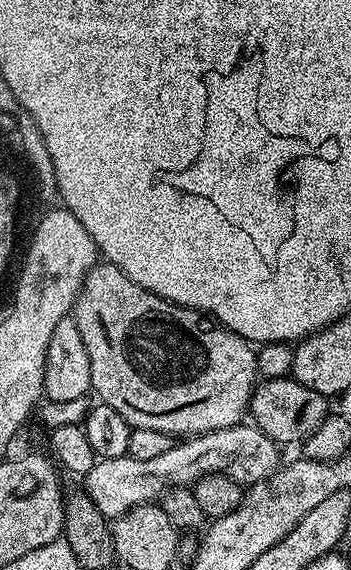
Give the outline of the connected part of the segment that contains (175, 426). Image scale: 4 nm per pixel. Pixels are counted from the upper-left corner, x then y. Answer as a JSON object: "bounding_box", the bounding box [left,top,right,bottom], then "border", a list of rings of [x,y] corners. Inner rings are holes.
{"bounding_box":[72,261,260,437],"border":[[[99,261],[86,275],[82,292],[74,303],[72,318],[76,321],[76,329],[80,329],[80,337],[84,337],[84,349],[88,349],[88,361],[92,365],[90,385],[93,394],[95,396],[98,394],[98,399],[103,404],[116,409],[124,421],[130,424],[131,428],[156,429],[171,437],[193,437],[216,429],[235,427],[237,423],[243,422],[247,418],[250,398],[254,396],[255,386],[260,379],[258,356],[250,340],[240,337],[234,331],[229,331],[227,327],[223,327],[221,323],[211,319],[209,315],[194,311],[190,307],[181,307],[178,303],[170,302],[169,299],[161,299],[156,293],[136,285],[136,281],[128,278],[116,265]]]}

